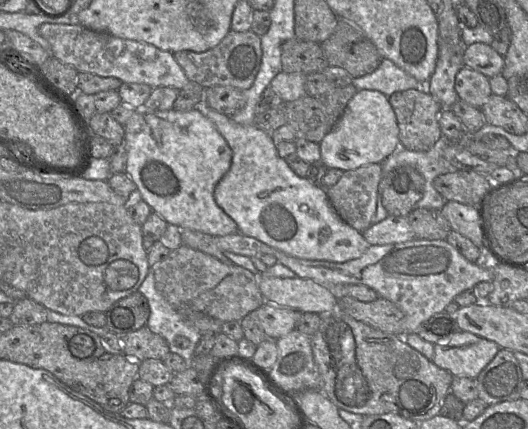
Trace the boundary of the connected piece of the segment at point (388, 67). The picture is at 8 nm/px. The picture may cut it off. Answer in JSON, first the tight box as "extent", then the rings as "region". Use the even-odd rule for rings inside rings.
{"extent":[352,58,427,97],"region":[[[382,58],[379,66],[371,73],[354,77],[352,85],[357,90],[378,90],[387,97],[392,93],[418,89],[427,91],[427,82],[420,82],[387,58]]]}

